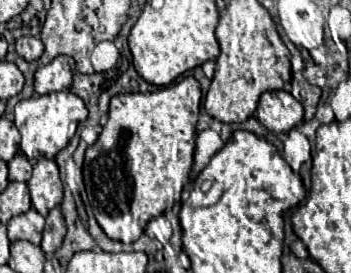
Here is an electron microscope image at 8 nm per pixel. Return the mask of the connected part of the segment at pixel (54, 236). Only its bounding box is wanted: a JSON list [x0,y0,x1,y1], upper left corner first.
[41,206,67,256]

